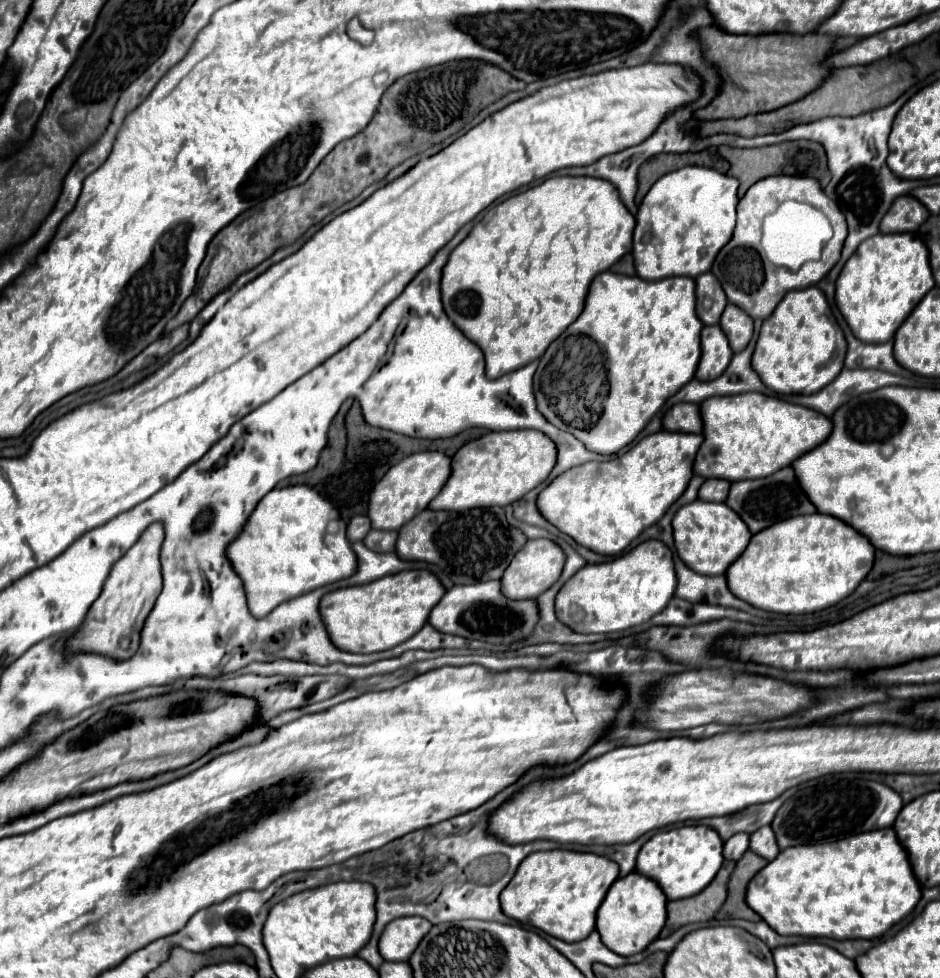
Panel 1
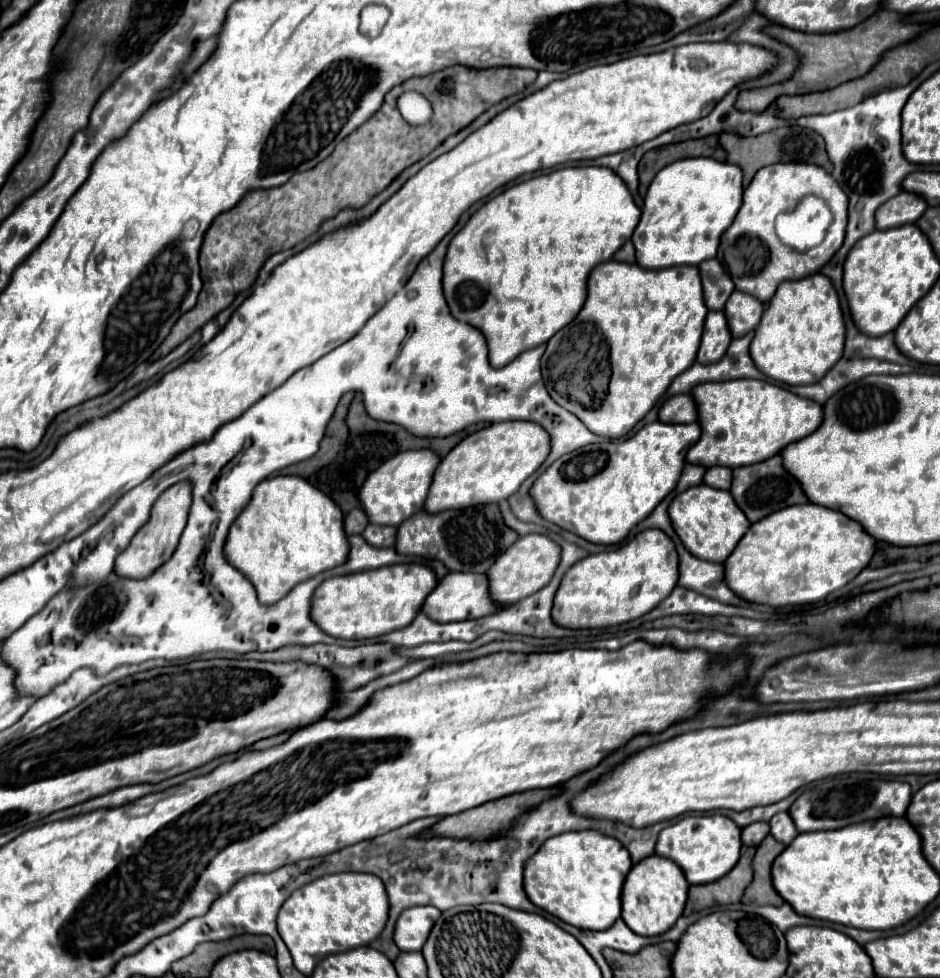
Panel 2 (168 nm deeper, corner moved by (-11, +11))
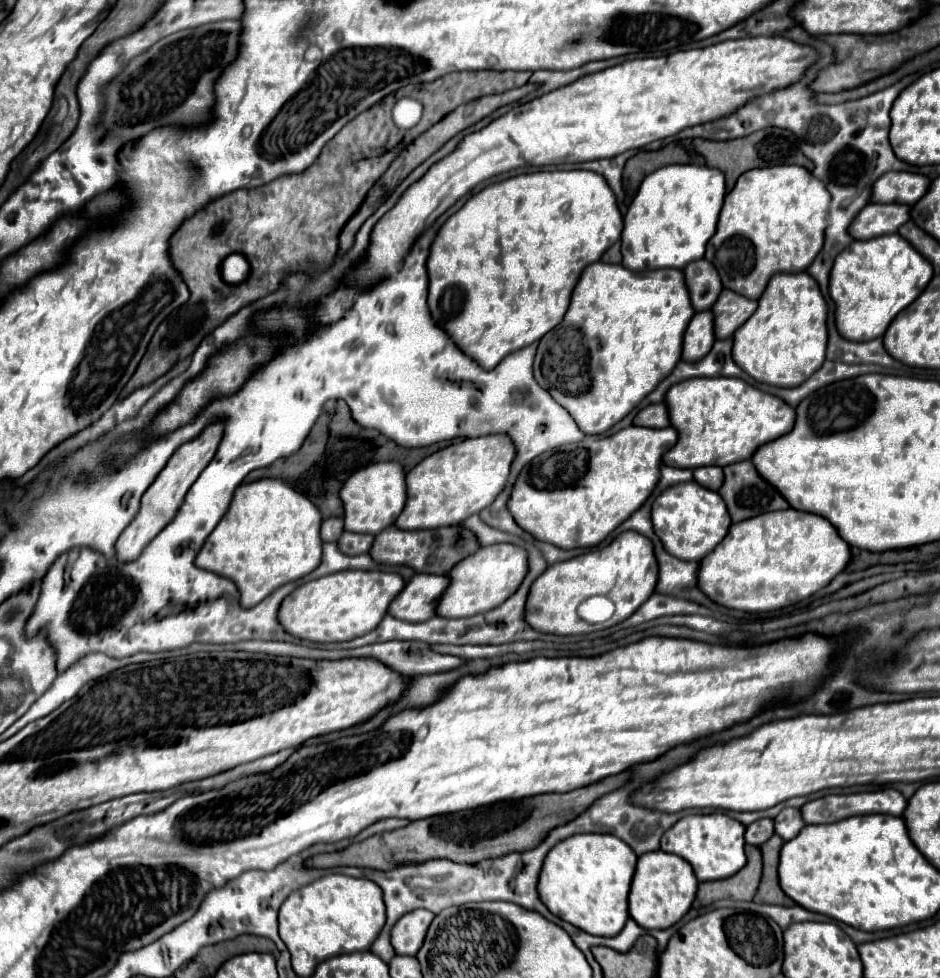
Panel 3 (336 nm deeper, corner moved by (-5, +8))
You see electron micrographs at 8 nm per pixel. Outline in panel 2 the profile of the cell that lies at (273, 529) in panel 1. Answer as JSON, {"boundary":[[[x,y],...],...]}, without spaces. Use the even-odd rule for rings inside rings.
{"boundary":[[[277,475],[255,487],[247,509],[233,521],[227,533],[223,553],[253,583],[259,603],[273,605],[297,583],[345,563],[347,549],[343,513],[335,501],[303,477]]]}

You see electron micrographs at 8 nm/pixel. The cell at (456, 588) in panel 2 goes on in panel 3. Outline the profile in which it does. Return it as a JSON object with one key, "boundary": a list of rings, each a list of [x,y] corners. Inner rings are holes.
{"boundary":[[[415,574],[403,588],[401,596],[393,600],[389,614],[409,622],[431,620],[437,616],[437,602],[449,584],[449,576]]]}

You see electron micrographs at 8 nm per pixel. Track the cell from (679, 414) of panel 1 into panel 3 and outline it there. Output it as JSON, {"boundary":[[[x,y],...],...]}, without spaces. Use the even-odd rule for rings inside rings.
{"boundary":[[[659,402],[659,404],[645,406],[635,416],[635,424],[637,426],[649,426],[649,428],[667,428],[667,426],[671,426],[667,404],[665,402]]]}

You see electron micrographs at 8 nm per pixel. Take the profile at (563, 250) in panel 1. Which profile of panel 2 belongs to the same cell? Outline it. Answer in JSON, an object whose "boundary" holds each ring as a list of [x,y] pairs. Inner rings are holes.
{"boundary":[[[565,167],[565,169],[557,169],[553,173],[547,175],[539,175],[533,177],[529,181],[523,181],[519,185],[509,187],[507,191],[495,195],[493,199],[489,199],[483,207],[479,207],[469,221],[465,223],[463,229],[459,229],[459,233],[451,239],[449,247],[447,247],[447,255],[445,255],[445,263],[443,263],[443,293],[447,299],[447,305],[451,309],[451,315],[463,323],[469,323],[471,327],[479,329],[487,341],[489,347],[489,361],[493,367],[505,367],[509,361],[513,361],[519,353],[533,349],[537,345],[543,345],[549,341],[551,335],[555,335],[559,329],[563,329],[567,323],[571,323],[577,313],[581,311],[585,297],[587,297],[587,277],[591,273],[591,269],[603,261],[609,261],[613,257],[613,253],[631,239],[633,229],[637,227],[641,217],[639,207],[635,205],[627,185],[623,185],[623,179],[617,177],[615,171],[607,169],[607,167]]]}

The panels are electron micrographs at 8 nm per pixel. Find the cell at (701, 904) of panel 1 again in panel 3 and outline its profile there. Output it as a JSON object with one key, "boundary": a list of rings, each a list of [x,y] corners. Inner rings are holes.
{"boundary":[[[745,846],[747,864],[741,868],[741,872],[733,874],[725,880],[715,882],[703,882],[697,890],[697,902],[699,904],[711,904],[713,900],[751,900],[757,892],[759,880],[761,880],[761,852],[757,846]]]}

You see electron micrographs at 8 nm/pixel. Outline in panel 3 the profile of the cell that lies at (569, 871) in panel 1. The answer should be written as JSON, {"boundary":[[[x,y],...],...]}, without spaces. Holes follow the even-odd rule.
{"boundary":[[[575,834],[559,844],[555,844],[549,854],[545,856],[541,874],[539,874],[539,900],[549,908],[551,914],[559,916],[561,920],[597,936],[615,936],[625,920],[629,918],[627,912],[627,894],[629,894],[629,884],[631,876],[635,872],[635,862],[637,856],[635,852],[617,836],[613,834]]]}

